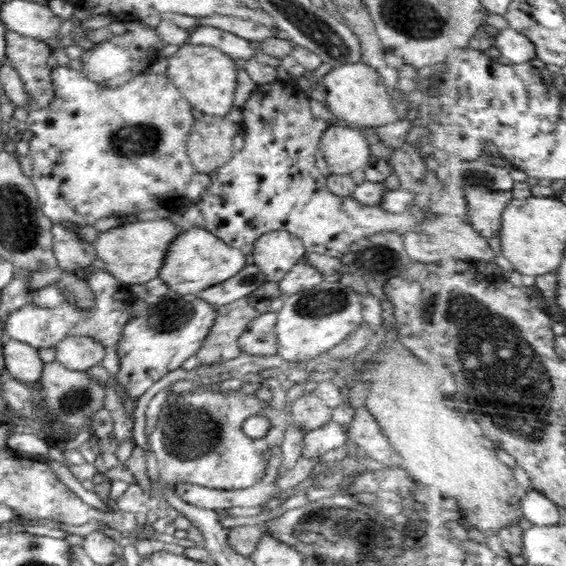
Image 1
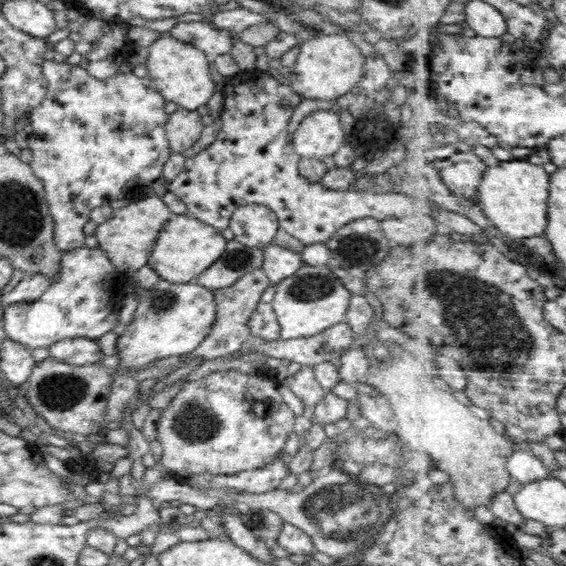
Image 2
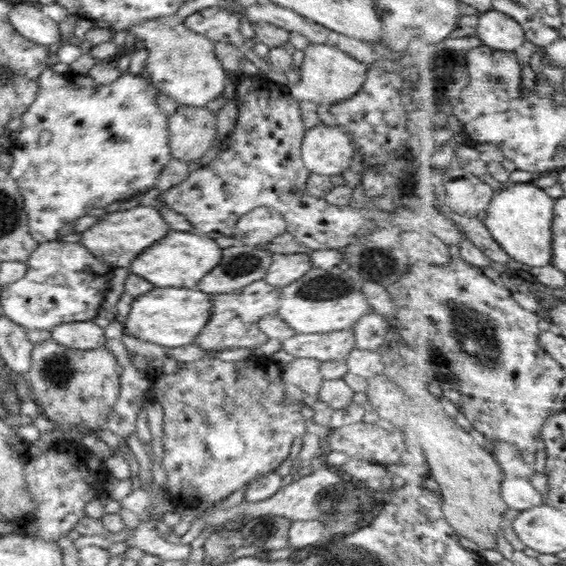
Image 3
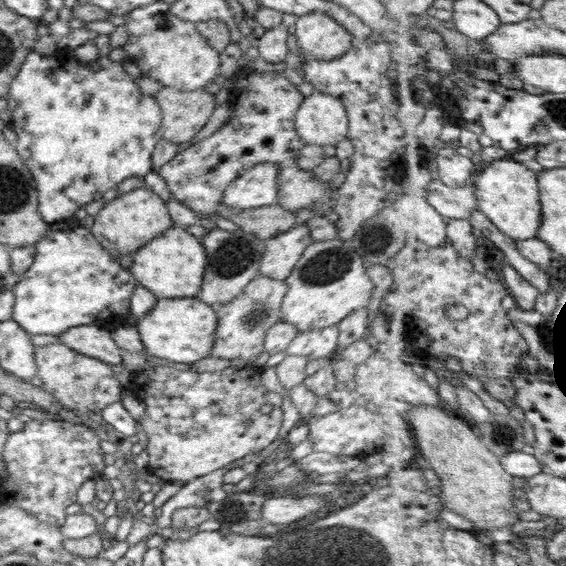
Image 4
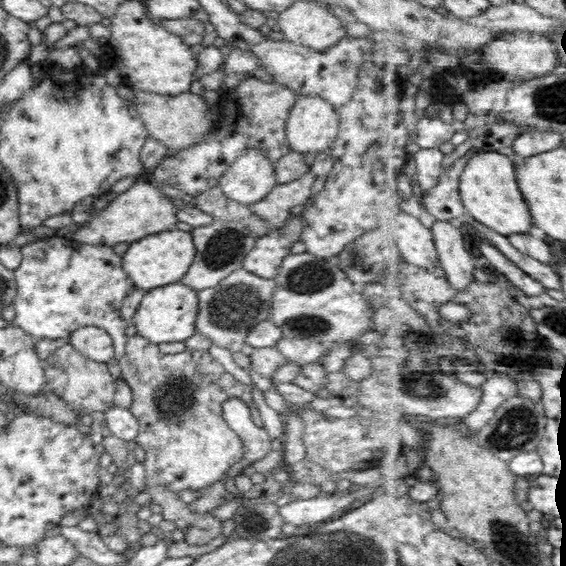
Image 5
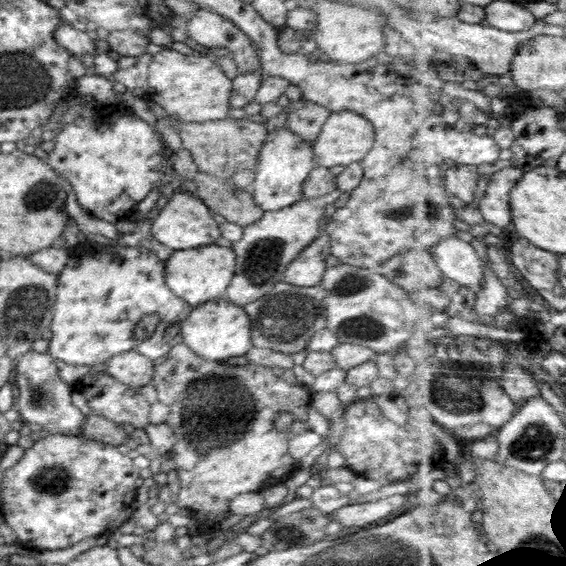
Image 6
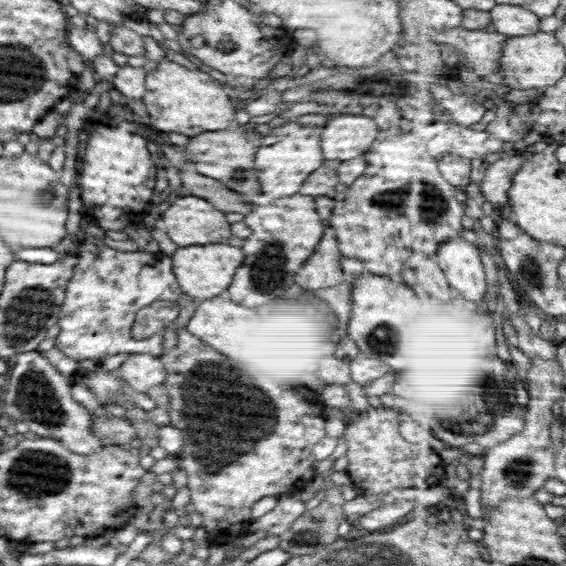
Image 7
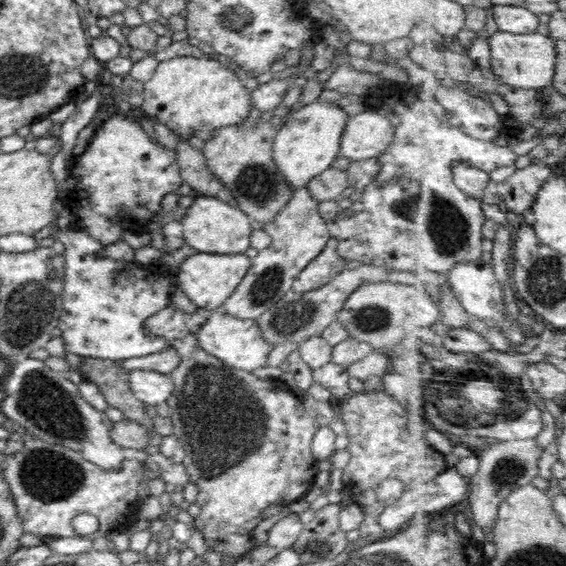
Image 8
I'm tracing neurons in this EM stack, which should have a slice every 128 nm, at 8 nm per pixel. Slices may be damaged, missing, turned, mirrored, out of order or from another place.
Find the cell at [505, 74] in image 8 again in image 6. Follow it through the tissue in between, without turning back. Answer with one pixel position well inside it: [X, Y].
[544, 62]

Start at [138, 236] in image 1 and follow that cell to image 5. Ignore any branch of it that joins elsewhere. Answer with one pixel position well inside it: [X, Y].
[133, 217]

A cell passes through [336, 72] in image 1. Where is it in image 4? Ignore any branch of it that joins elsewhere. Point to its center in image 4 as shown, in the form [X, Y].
[318, 35]

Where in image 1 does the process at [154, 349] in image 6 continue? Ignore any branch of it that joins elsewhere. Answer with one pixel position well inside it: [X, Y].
[41, 328]

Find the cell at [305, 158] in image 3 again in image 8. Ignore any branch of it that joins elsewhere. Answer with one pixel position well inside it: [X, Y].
[366, 136]

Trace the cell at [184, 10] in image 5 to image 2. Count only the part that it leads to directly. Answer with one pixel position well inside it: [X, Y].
[212, 40]

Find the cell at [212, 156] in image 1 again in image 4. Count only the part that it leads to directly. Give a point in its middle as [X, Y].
[185, 114]

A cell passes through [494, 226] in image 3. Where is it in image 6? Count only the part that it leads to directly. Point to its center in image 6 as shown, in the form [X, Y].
[546, 212]

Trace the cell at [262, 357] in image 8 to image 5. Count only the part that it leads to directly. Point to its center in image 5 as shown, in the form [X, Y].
[170, 313]

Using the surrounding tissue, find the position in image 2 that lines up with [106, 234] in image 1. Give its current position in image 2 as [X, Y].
[94, 220]

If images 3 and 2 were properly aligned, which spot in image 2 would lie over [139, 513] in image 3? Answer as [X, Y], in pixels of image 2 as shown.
[146, 497]

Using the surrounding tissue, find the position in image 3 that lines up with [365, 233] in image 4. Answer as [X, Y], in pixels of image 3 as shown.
[372, 262]

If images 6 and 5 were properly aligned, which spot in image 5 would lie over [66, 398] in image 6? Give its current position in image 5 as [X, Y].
[43, 375]

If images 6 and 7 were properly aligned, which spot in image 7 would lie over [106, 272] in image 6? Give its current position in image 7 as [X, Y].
[105, 270]

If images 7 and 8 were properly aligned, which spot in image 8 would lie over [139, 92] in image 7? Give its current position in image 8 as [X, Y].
[145, 84]

